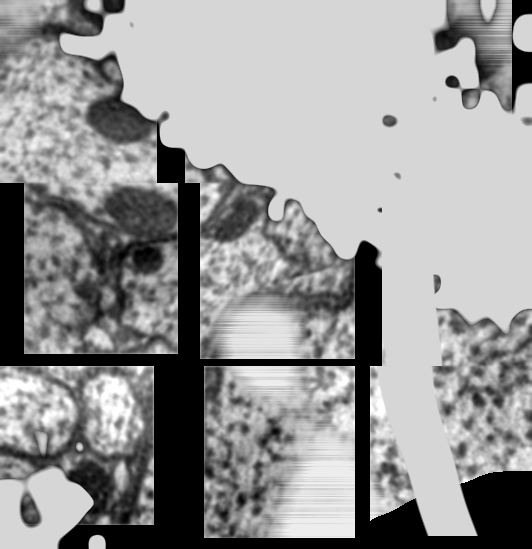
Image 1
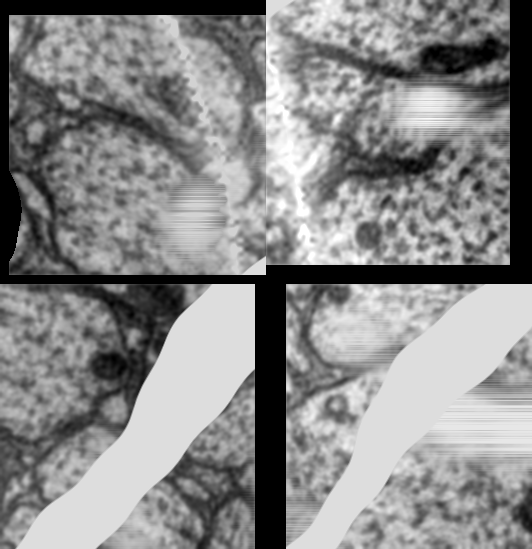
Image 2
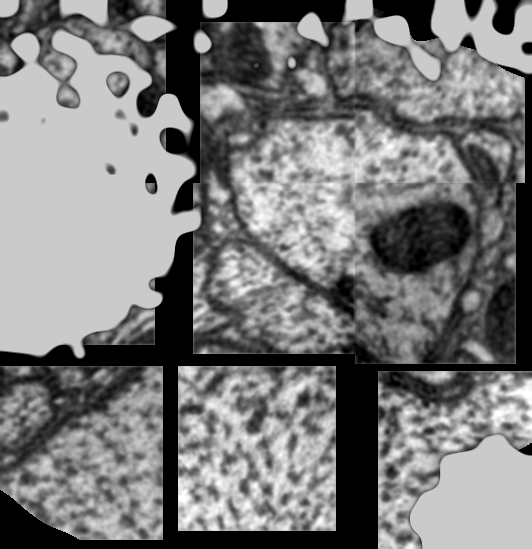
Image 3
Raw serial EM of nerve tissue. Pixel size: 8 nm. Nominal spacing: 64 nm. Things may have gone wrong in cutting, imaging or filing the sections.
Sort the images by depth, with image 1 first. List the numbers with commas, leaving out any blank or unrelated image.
1, 2, 3

